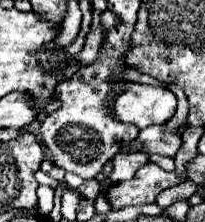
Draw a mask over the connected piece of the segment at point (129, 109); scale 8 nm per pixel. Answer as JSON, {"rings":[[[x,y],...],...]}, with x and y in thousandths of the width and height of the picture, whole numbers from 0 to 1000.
{"rings":[[[580,369],[580,423],[532,477],[532,514],[580,550],[629,550],[668,577],[805,559],[863,486],[863,441],[795,387],[668,369]]]}

